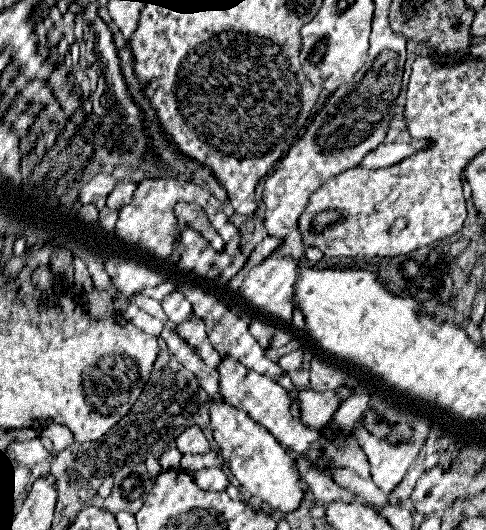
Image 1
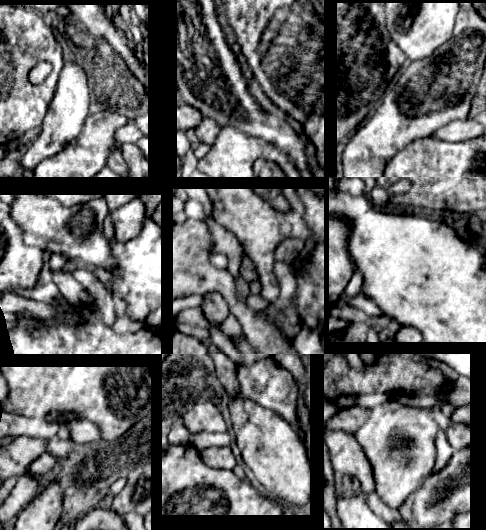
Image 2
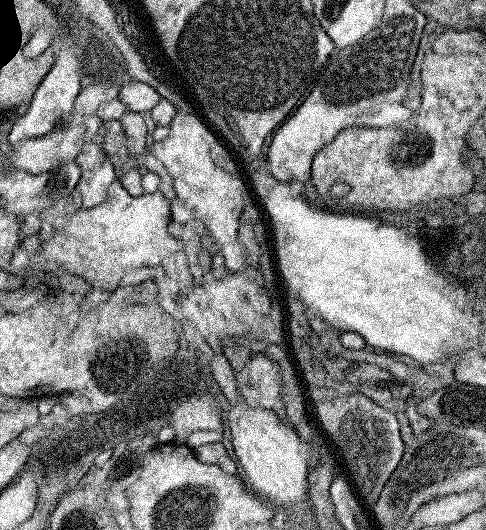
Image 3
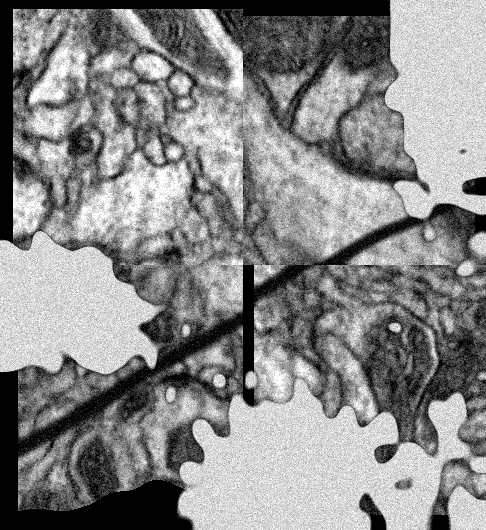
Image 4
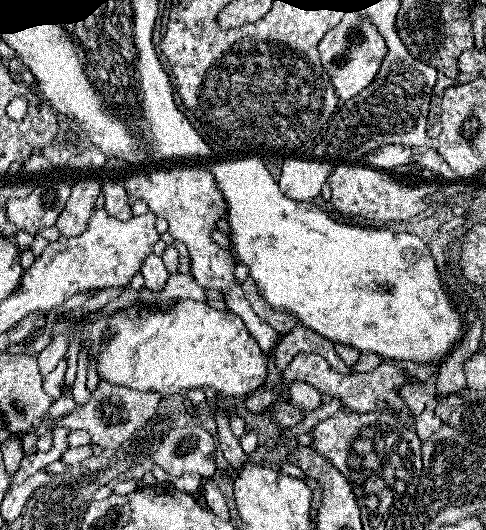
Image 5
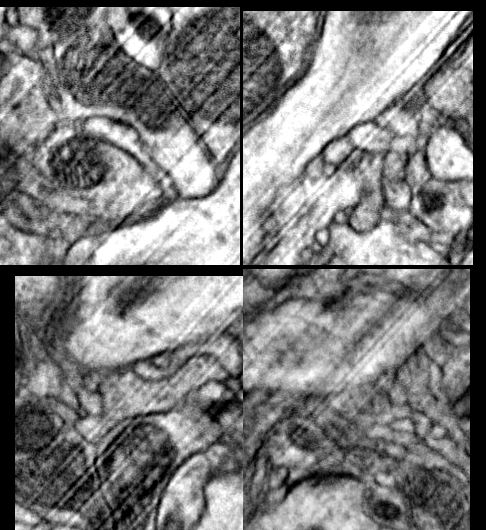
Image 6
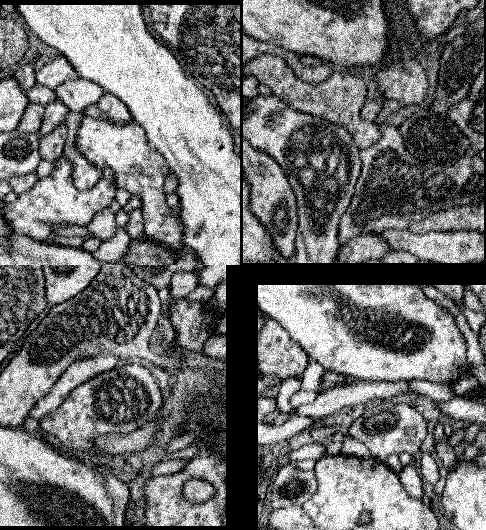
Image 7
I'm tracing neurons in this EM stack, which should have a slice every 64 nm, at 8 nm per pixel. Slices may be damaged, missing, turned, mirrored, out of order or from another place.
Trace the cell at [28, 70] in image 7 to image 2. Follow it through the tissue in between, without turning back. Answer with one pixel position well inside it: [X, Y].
[116, 162]

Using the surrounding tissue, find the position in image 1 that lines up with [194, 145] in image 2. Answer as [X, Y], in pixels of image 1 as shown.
[103, 214]

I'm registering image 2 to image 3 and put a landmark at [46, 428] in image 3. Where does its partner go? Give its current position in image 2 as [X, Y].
[64, 452]

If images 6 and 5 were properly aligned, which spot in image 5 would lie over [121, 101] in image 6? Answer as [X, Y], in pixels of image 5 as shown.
[369, 130]

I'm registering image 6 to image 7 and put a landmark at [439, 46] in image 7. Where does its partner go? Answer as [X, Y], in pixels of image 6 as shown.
[27, 335]

